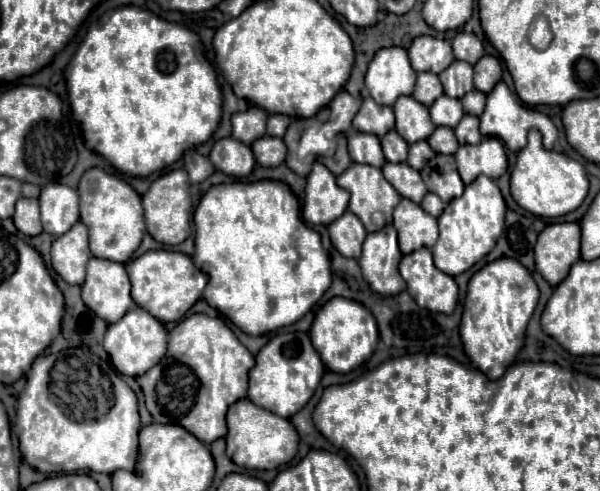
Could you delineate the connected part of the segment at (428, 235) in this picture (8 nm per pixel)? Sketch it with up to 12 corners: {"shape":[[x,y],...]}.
{"shape":[[408,198],[394,208],[402,254],[436,244],[438,220]]}

